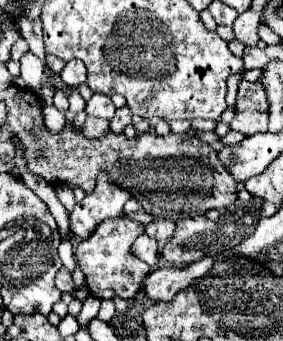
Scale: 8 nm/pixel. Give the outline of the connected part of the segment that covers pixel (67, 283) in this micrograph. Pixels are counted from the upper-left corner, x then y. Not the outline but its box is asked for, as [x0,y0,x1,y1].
[57,269,75,293]

